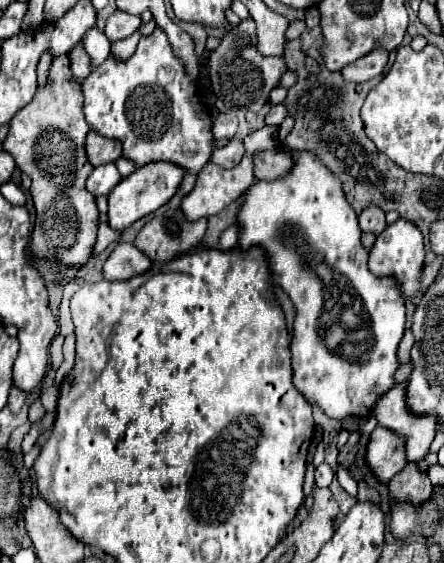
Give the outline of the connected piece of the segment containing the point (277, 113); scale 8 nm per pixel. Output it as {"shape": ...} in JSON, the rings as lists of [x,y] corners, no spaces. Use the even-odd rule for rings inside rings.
{"shape":[[[279,104],[279,106],[273,106],[271,110],[269,110],[269,114],[265,116],[265,124],[267,126],[279,126],[281,122],[283,122],[283,118],[285,118],[285,106],[283,104]]]}

